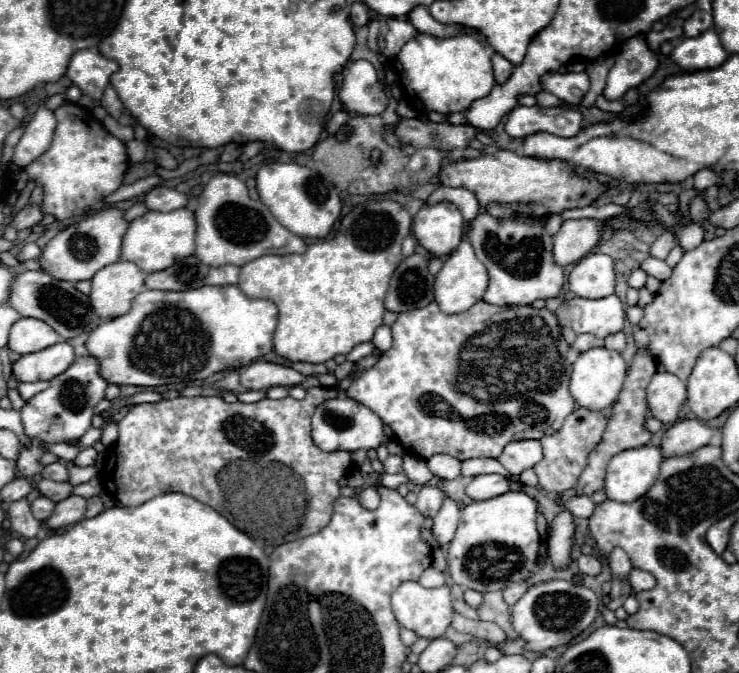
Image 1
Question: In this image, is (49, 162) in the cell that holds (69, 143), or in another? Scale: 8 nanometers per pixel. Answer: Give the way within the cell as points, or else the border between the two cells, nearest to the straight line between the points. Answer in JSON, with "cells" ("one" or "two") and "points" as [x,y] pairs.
{"cells":"one","points":[[55,150]]}

